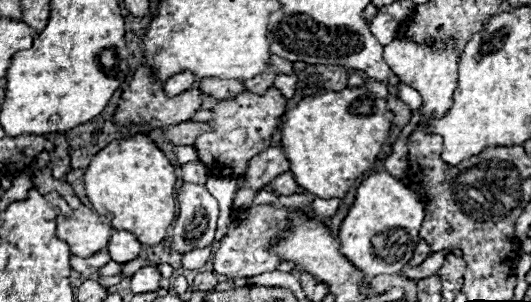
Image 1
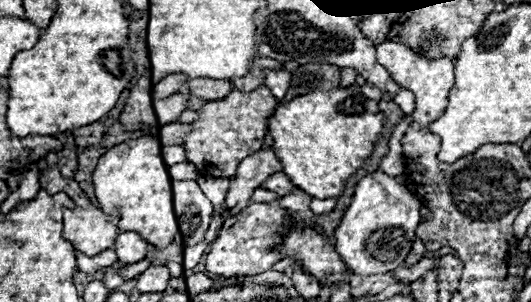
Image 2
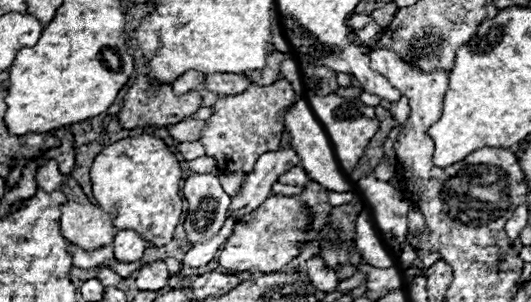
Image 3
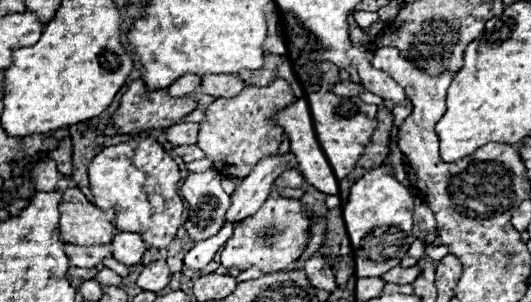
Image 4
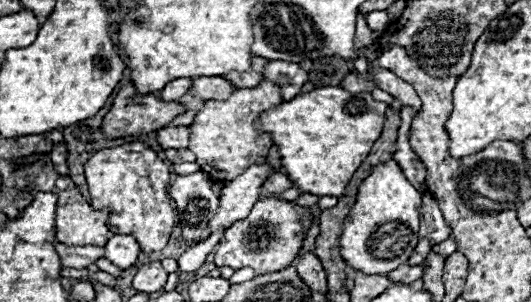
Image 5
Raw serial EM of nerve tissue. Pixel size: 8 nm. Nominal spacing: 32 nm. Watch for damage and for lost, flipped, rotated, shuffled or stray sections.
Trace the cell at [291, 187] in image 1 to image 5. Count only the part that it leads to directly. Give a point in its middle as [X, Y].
[280, 182]

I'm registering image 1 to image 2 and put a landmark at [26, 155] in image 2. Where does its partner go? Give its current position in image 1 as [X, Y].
[19, 155]

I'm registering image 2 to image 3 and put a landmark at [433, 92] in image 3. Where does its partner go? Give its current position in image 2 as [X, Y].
[439, 87]

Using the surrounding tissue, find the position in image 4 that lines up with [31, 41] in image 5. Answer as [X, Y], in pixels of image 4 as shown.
[36, 39]

